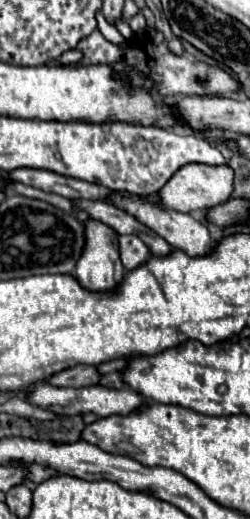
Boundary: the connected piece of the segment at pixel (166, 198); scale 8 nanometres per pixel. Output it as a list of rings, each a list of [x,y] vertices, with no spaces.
[[[185,164],[159,190],[159,198],[165,208],[191,214],[195,210],[205,210],[205,208],[213,208],[217,204],[223,204],[231,196],[231,192],[233,192],[233,170],[227,164],[225,166]]]

